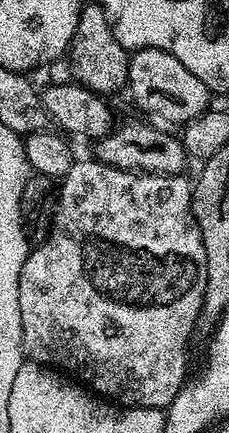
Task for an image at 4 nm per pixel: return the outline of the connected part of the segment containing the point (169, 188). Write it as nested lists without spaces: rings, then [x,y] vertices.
[[[93,157],[78,158],[74,162],[73,168],[59,183],[49,238],[30,250],[23,265],[23,273],[19,273],[19,317],[23,329],[21,349],[26,360],[54,368],[114,404],[168,408],[187,382],[185,366],[189,363],[189,338],[193,335],[193,329],[199,325],[207,285],[207,253],[203,253],[203,237],[199,237],[199,225],[193,216],[193,183],[185,178],[184,174],[146,175],[139,171],[124,171],[99,163]]]

